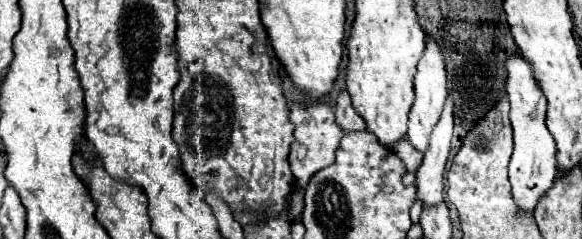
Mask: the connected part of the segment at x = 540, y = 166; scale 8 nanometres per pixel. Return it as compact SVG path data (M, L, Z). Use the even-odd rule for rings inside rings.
M521 54L511 56L507 60L507 94L511 102L511 124L513 124L513 138L515 138L515 150L509 162L509 182L511 182L511 194L515 204L519 206L519 214L533 212L539 204L539 200L547 194L551 184L555 182L559 170L555 164L555 140L549 134L545 126L545 112L547 112L547 100L537 86L531 66L523 60Z

